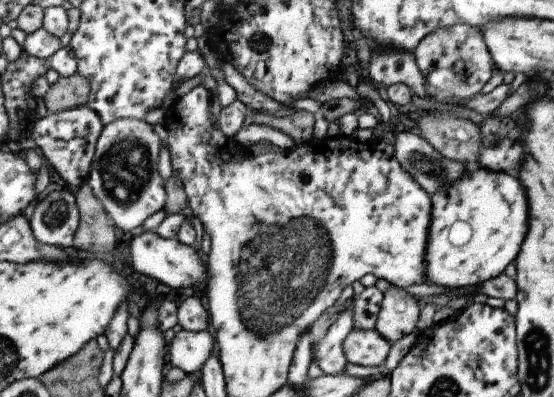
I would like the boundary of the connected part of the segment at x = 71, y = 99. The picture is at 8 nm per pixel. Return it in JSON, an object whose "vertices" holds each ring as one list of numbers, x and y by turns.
{"vertices":[[75,73,70,77,61,77,58,82,52,84,43,99,48,113,58,113,86,104,89,93,88,80]]}

